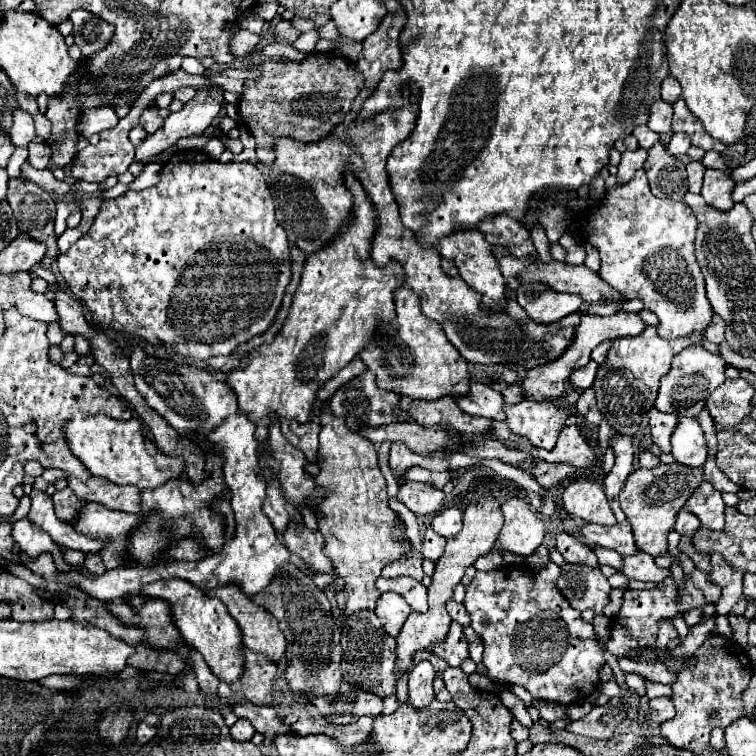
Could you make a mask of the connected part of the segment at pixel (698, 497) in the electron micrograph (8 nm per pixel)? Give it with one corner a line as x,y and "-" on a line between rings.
703,481
695,493
687,499
685,507
701,519
701,525
713,531
723,531
725,527
725,503
721,499
721,491
717,491
711,483

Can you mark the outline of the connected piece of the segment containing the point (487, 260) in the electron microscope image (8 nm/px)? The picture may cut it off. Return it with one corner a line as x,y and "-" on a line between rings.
467,229
467,231
453,231
447,237
443,237
437,245
437,251
443,259
451,259
459,271
459,277
463,281
479,291
483,295
483,305
489,309
497,309
505,313
505,279
499,271
499,265
495,257
491,255
491,245
483,239
483,233
479,229

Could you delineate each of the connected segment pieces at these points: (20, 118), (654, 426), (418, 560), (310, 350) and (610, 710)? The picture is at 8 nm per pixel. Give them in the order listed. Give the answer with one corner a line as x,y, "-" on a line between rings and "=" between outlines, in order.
19,105
13,111
13,127
11,127
11,141
17,147
27,147
35,139
35,127
33,117
23,111
=
655,407
649,411
649,425
651,425
651,435
653,435
653,443
663,451
663,453
671,453
671,433
677,427
679,417
673,413
661,413
=
409,549
399,561
387,565
383,569
383,575
409,575
409,577
421,577
423,575
423,555
417,549
=
347,175
347,187
355,197
351,223
343,227
343,235
331,245
309,255
289,317
273,343
245,355
239,369
229,373
227,383
237,393
239,411
253,423
259,423
259,443
265,443
269,435
269,411
277,417
305,423
317,389
369,343
379,323
393,321
395,317
393,291
403,279
391,273
377,273
375,263
369,259
369,245
377,225
375,207
351,175
=
623,689
623,699
611,699
603,707
593,707
589,715
585,715
579,721
567,723
567,731
593,737
593,739
609,739
615,731
615,727
627,717
627,707
639,707
639,695
633,689

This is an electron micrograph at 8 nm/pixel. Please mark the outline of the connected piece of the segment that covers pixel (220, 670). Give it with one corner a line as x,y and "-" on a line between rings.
159,579
155,583
147,583
145,587
141,587
141,593
149,599
163,599
169,603
175,627
179,629
183,639
203,655
205,663
217,679
231,685
241,677
243,655
239,643
239,627
235,627
235,619
231,619
227,607
223,607
219,599
207,597
203,591
199,591
199,587
183,579

